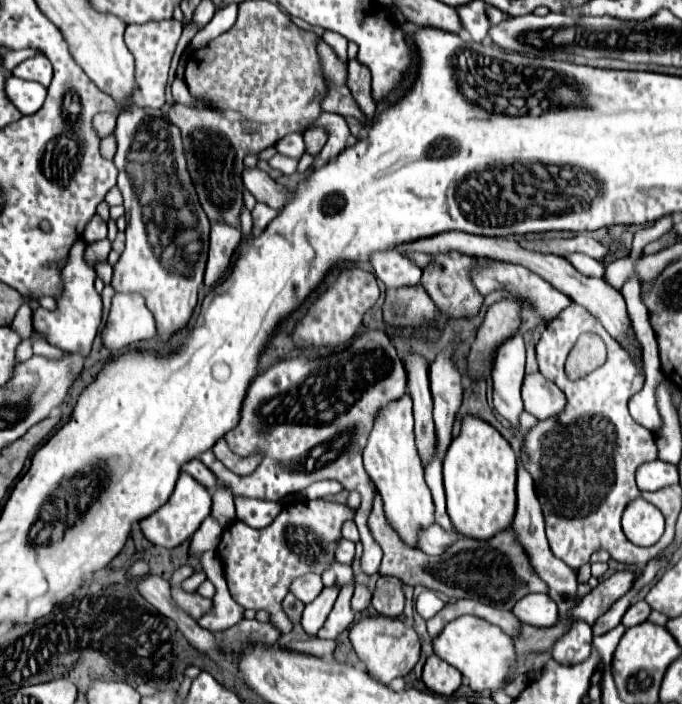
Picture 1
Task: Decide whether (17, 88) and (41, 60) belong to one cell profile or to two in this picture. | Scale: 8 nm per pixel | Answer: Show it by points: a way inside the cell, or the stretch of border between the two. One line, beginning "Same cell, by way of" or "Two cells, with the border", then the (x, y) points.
Two cells, with the border (11, 75), (18, 77), (19, 79), (24, 79), (25, 81), (34, 81), (40, 83), (41, 85), (43, 85), (43, 87), (47, 88)

